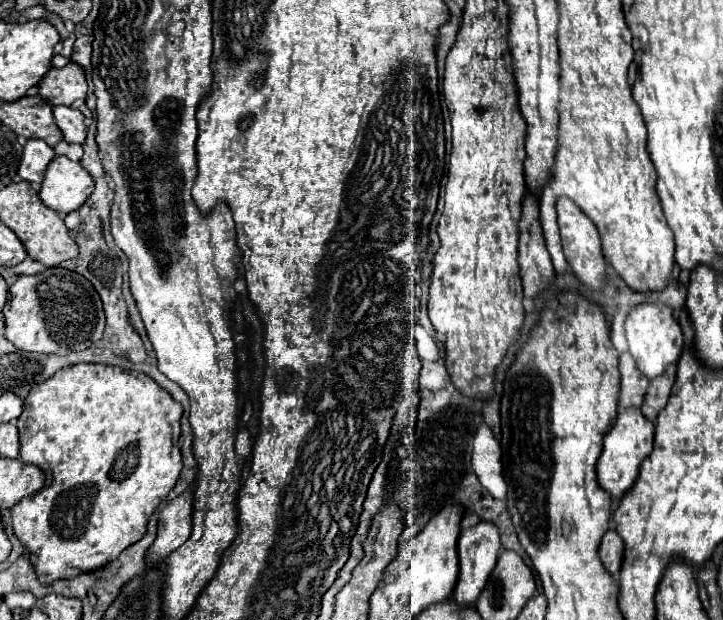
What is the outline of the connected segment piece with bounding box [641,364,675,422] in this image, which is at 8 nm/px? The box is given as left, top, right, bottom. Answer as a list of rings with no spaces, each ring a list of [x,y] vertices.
[[[669,364],[669,368],[665,370],[665,374],[657,376],[657,378],[649,384],[641,410],[643,410],[643,414],[645,414],[651,422],[655,422],[659,410],[665,408],[673,384],[675,384],[675,364]]]

